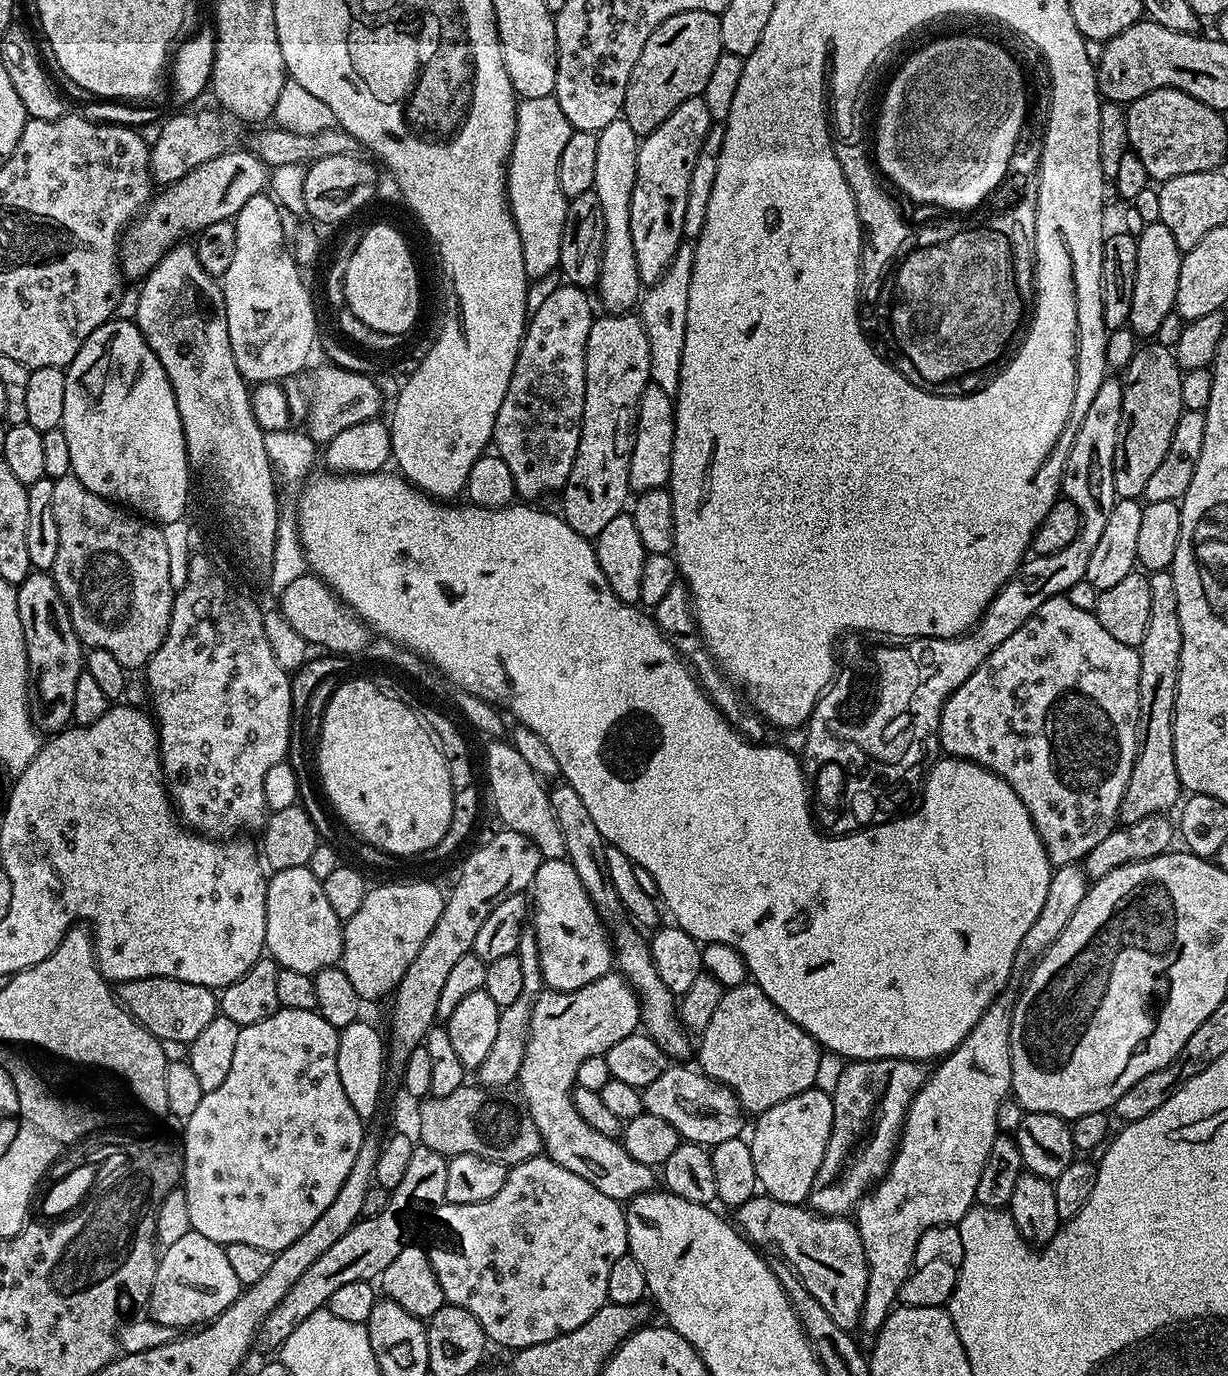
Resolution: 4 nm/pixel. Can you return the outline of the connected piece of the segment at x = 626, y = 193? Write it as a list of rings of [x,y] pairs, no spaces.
[[[623,118],[610,122],[598,133],[598,166],[594,170],[594,190],[602,202],[604,219],[604,249],[598,293],[607,311],[628,314],[637,307],[642,296],[638,262],[634,262],[634,242],[630,238],[630,198],[638,166],[640,140]]]

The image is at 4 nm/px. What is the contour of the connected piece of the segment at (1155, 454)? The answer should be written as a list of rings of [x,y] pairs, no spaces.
[[[1155,342],[1141,343],[1134,358],[1130,358],[1127,368],[1123,369],[1122,383],[1122,418],[1112,455],[1114,490],[1121,500],[1140,500],[1146,490],[1146,482],[1150,482],[1154,470],[1162,466],[1162,458],[1166,458],[1166,450],[1170,450],[1170,438],[1174,438],[1174,426],[1178,426],[1178,418],[1186,410],[1182,402],[1182,369],[1176,361],[1175,351]]]

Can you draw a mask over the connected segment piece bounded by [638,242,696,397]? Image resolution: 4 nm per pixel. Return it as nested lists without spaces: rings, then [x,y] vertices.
[[[681,243],[662,278],[643,293],[638,304],[638,315],[646,330],[646,342],[650,342],[651,383],[666,390],[671,397],[675,397],[680,381],[682,344],[686,342],[686,302],[690,298],[690,274],[695,253],[691,243]]]

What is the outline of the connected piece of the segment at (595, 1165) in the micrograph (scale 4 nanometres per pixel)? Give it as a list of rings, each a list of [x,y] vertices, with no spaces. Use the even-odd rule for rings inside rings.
[[[613,970],[602,978],[569,992],[541,991],[532,1001],[532,1013],[528,1023],[528,1049],[524,1055],[518,1089],[524,1097],[523,1103],[528,1109],[530,1118],[534,1118],[534,1126],[538,1126],[538,1134],[544,1143],[543,1151],[548,1159],[558,1162],[570,1174],[578,1174],[578,1178],[586,1178],[594,1186],[594,1190],[602,1190],[606,1198],[614,1198],[621,1202],[632,1200],[638,1194],[651,1192],[657,1187],[658,1176],[653,1165],[634,1162],[630,1154],[626,1154],[623,1143],[619,1139],[598,1134],[598,1130],[590,1130],[578,1110],[574,1110],[572,1090],[576,1087],[578,1066],[586,1062],[586,1058],[603,1056],[617,1042],[622,1042],[630,1034],[641,1027],[640,1000],[636,992],[628,985],[628,979]]]

